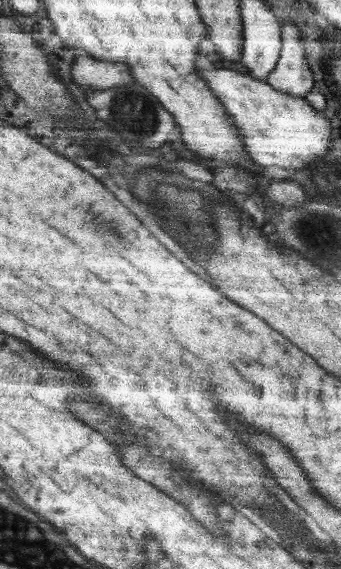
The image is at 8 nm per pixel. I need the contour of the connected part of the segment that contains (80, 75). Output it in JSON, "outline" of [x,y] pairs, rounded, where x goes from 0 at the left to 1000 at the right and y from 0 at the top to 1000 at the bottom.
{"outline":[[[229,100],[205,118],[205,132],[217,146],[240,156],[279,156],[282,160],[375,146],[387,139],[375,125],[364,111],[282,107],[264,100]]]}

